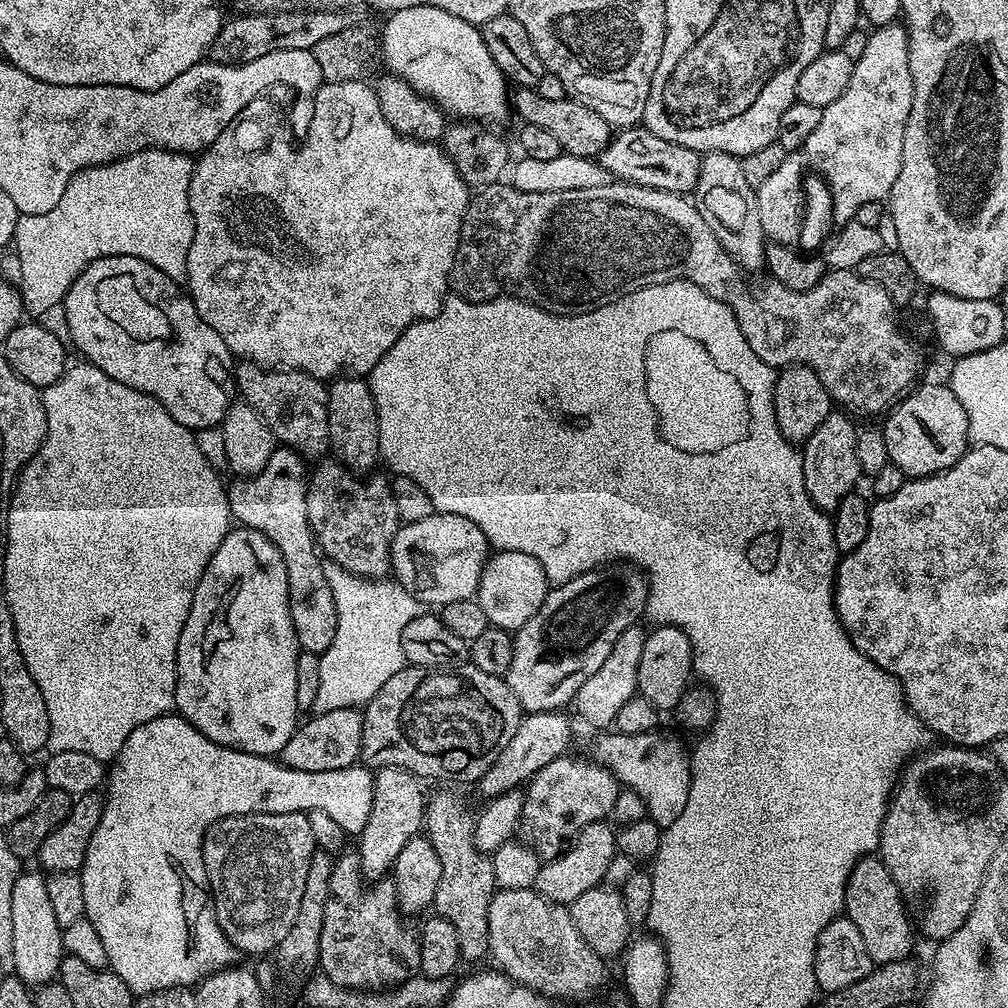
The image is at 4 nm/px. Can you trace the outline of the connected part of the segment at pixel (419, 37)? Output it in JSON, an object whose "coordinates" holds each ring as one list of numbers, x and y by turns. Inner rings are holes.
{"coordinates":[[410,6,410,10,398,10,387,17,382,28,382,60,391,75,406,81,418,94,427,96,449,117,460,122,496,122,510,112,510,84,498,70,494,58,490,58,490,50,486,50,486,42,482,38,480,28,470,22,462,22,462,18,454,18,454,14,446,14,446,10,438,10,434,6]]}

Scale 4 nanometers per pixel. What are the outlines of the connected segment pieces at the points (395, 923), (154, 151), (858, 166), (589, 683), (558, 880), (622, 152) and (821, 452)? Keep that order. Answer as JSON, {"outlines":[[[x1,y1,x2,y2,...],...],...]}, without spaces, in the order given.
{"outlines":[[[359,855,344,856,335,861,330,874,330,898,326,898,326,918,322,918,322,938,320,939,320,963,319,971,326,978,330,978,330,982,334,982,338,986,346,986,347,988,367,988,369,990,391,990,396,985,408,980,411,976,417,975,420,971,420,938,415,927,411,928,404,919,405,913,400,909,400,903,396,900,396,886,391,879,380,878,375,881,373,888,367,888,366,877,360,870]],[[145,148,142,152,135,152,133,156,128,156,123,160,115,160,113,164,100,164,97,168,83,168,75,173,72,181,68,185,63,185,62,193,57,195,54,210,46,214,38,214,21,219,20,226,16,230,15,240,24,240,24,248,32,248,32,256,93,256,96,260,103,256,137,256,150,266,158,266,162,274,166,274,170,279,177,282,184,282,188,279,188,249,190,242,194,238,194,222,192,221,192,211,190,210,190,178,194,160,191,155,182,152,170,152,167,148]],[[897,22,887,24,885,28,877,28,871,33,866,42,866,50,862,50,862,58,858,58,852,65,852,73,850,74,850,86,846,86,846,90,842,90,842,96,834,102,830,102,830,106,822,109,820,121,817,128,810,133,810,138,806,138,802,155,806,161,807,167,813,173,823,177,825,183,828,184,830,196,833,199,834,220,837,225,848,224,855,220,858,214,858,206,862,206,865,202,881,202,887,201,888,195,892,193,894,181,898,179,898,170,902,170,902,138,906,134,906,122,910,118,910,106,912,105,912,79,910,78,910,58,908,57,908,29,903,23]],[[639,623,632,624,622,634,618,634,618,642,610,646,610,654,606,657,606,662,602,662,595,674,590,674,586,682,578,690,574,701,574,709,592,728,596,730,608,730,613,727,618,718,618,709,625,702,630,702,630,698,638,692,638,662,642,658,642,650,646,646,648,632,640,629]],[[604,820,583,828,559,856,545,859,541,863,534,885,536,892,550,902,570,906,574,898,586,894,586,890,601,887,605,883,606,869,610,867,612,859,618,855,616,834,617,829]],[[633,126,617,131,598,159,602,167,621,181,663,192,688,194,695,189,700,177,702,156,686,146,678,146,678,142,666,142,666,138,658,138,658,134,649,128]],[[833,410,829,412,827,418,822,422,822,426,818,426,818,430,814,430,814,434,808,440,804,441,802,445,806,494,810,494,814,506,818,506,821,510,829,514,835,513,836,508,842,502,842,498,846,498,852,493,857,487,856,483,862,479,862,473,858,466,858,454,854,454,854,442,856,441,858,428,857,425,852,425,847,418,849,419,843,411]]]}

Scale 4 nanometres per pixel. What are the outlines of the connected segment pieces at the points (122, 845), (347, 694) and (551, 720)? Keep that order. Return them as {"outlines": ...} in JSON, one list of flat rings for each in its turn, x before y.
{"outlines":[[[179,714,159,716,134,730,130,738,122,746,115,760,111,761,110,771,106,776,106,795,104,796,104,809,102,818,98,822,98,830,94,830,94,838,90,838,90,846,86,850,84,866,78,875,82,882,82,894,86,897,84,915,90,922,94,922,94,930,102,937,102,946,106,950,108,968,133,994,146,992,161,992,167,988,187,988,199,985,201,980,213,976,223,968,231,968,237,963,238,950,226,938,222,926,216,917,216,906,212,902,212,894,208,887,208,871,204,865,204,836,208,833,211,824,217,824,228,816,252,816,255,812,262,814,294,814,302,812,307,814,312,810,322,810,330,814,334,822,341,827,346,834,358,834,366,826,370,818,370,806,374,806,374,776,367,767,353,766,342,770,294,770,287,768,283,762,276,758,255,756,249,752,239,752,233,748,222,746,206,734,202,734,189,720,185,720]],[[331,562,324,564,324,573,326,582,330,582,330,594,334,594,336,630,334,642,319,653,318,698,312,707,318,716,330,714,330,710,360,708,372,701,387,680,406,667,402,630,414,618,430,612,428,604,411,596,391,579,368,580]],[[563,711,530,712,521,719,518,730,514,730,514,738,510,738,506,750,498,754,498,762,486,770,486,774,478,782,478,788,484,798,500,796,503,792,515,792,527,785,542,766,550,766,559,756,569,751,568,743,572,740,572,724,564,717]]]}

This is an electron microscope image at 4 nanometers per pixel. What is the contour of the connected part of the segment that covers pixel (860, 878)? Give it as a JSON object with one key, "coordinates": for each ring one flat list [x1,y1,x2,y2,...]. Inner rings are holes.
{"coordinates":[[866,855,856,863,846,882,844,912,847,919,852,920,854,926,858,926,858,934,862,934,866,954,870,954,873,965,907,960,913,955,912,930,904,914,903,899,905,900,905,897,900,887,894,882,890,870,882,863,879,855]]}

